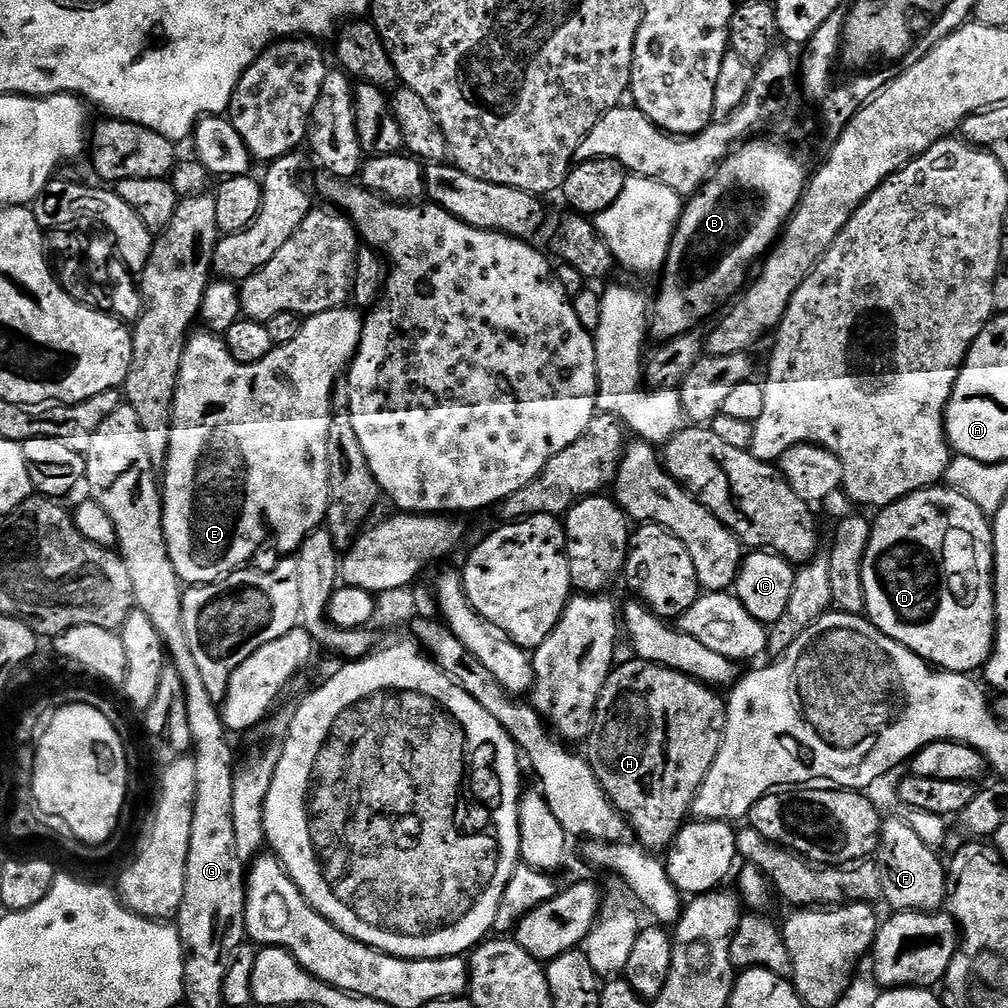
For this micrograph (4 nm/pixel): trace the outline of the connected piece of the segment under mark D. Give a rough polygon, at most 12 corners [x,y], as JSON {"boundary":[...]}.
{"boundary":[[947,486],[872,520],[864,612],[946,672],[996,641],[989,517]]}

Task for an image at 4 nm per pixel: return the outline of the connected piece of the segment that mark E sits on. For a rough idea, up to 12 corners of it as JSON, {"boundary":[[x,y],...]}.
{"boundary":[[364,316],[243,364],[184,345],[162,469],[181,585],[327,521]]}

